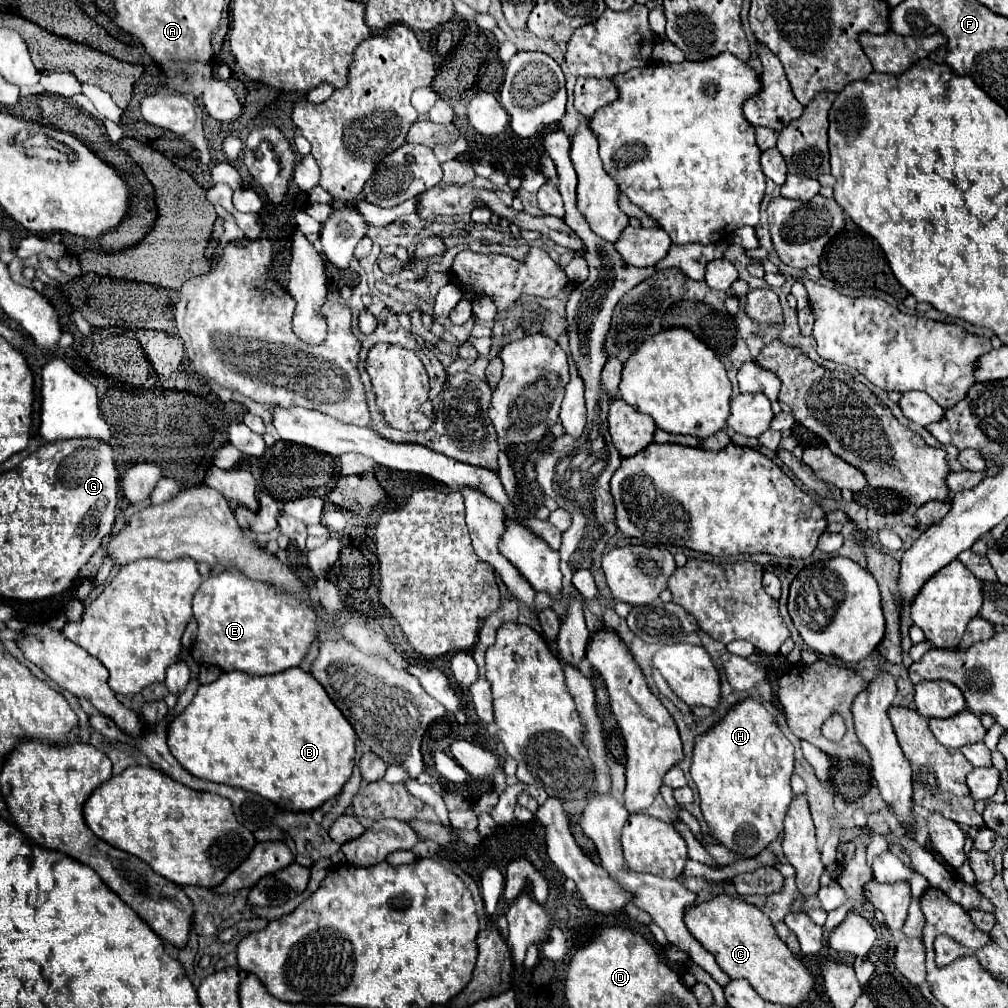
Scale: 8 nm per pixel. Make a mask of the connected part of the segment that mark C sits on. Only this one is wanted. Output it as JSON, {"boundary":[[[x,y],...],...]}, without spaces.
{"boundary":[[[715,895],[709,901],[689,905],[683,921],[689,933],[709,953],[713,953],[719,967],[731,979],[747,979],[763,999],[781,1003],[783,1007],[797,1007],[803,999],[807,999],[813,987],[811,973],[777,937],[769,917],[755,905],[743,901],[741,897]]]}

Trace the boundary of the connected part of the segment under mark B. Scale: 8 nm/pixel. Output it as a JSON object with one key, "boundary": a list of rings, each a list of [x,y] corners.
{"boundary":[[[291,667],[291,669],[285,669],[281,673],[275,673],[275,675],[261,675],[261,677],[255,677],[255,675],[247,675],[247,673],[239,673],[239,671],[229,671],[229,673],[223,673],[217,681],[209,683],[209,685],[201,685],[197,695],[193,697],[193,701],[187,705],[187,709],[177,715],[169,729],[167,729],[167,743],[169,743],[169,749],[171,753],[175,755],[175,759],[189,771],[193,773],[195,777],[201,777],[201,779],[207,779],[207,781],[215,781],[215,783],[225,783],[225,785],[233,785],[233,787],[239,787],[239,789],[245,789],[245,791],[251,791],[251,793],[259,793],[263,797],[267,797],[269,801],[275,801],[275,805],[287,809],[287,811],[313,811],[317,807],[321,807],[325,801],[337,797],[343,789],[343,785],[349,781],[351,777],[351,771],[353,771],[353,765],[355,765],[355,741],[357,741],[357,735],[355,731],[351,729],[351,723],[343,717],[343,713],[335,707],[335,703],[329,699],[329,695],[325,693],[325,689],[303,669],[299,667]]]}

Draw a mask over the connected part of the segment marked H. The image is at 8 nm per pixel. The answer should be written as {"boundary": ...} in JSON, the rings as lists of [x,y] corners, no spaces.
{"boundary":[[[745,699],[735,705],[725,719],[721,719],[707,735],[701,735],[695,741],[691,777],[699,789],[701,797],[701,813],[707,821],[711,837],[725,845],[727,849],[735,849],[739,855],[755,857],[763,849],[767,849],[783,831],[783,817],[791,803],[793,791],[789,785],[789,777],[793,775],[793,745],[779,731],[775,719],[759,701]]]}

